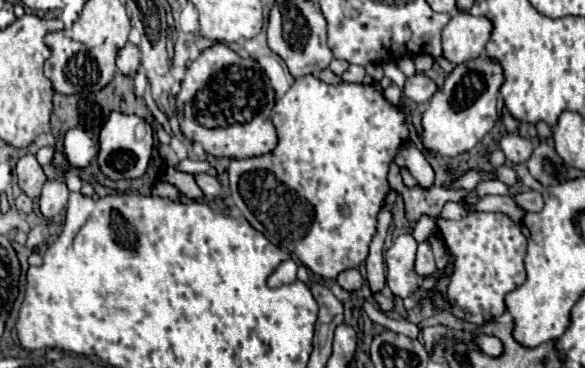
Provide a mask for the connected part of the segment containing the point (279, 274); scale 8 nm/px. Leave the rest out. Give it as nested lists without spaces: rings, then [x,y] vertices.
[[[283,260],[283,264],[279,264],[279,268],[271,274],[269,278],[269,286],[283,286],[283,284],[291,284],[297,280],[297,264],[295,260]]]

